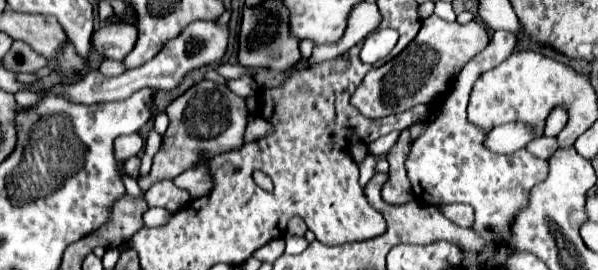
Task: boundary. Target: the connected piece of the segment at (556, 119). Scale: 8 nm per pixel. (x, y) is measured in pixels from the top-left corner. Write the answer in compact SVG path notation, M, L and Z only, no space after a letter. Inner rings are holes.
M555 108L555 110L551 112L551 116L547 118L547 124L545 124L545 136L557 138L559 132L565 128L567 120L569 120L568 113L565 112L563 108Z

